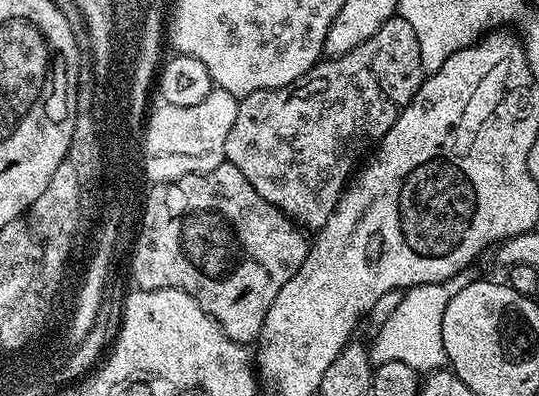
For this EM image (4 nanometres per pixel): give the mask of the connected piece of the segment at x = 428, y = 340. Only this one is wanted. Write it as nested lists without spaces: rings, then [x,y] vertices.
[[[413,285],[403,290],[398,307],[390,311],[385,321],[379,322],[376,338],[370,344],[370,357],[376,365],[387,361],[406,363],[418,371],[439,369],[446,358],[442,347],[442,315],[449,299],[440,285]]]

